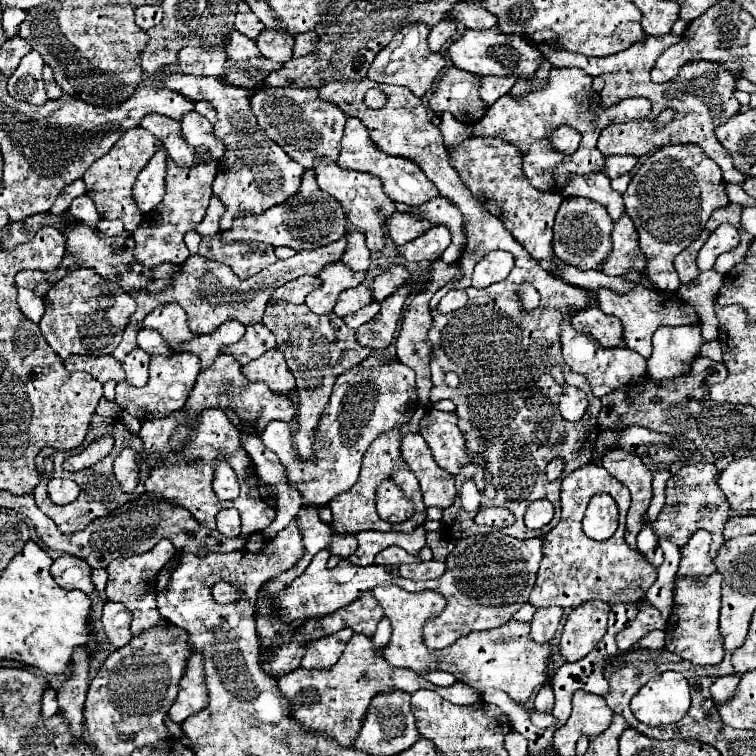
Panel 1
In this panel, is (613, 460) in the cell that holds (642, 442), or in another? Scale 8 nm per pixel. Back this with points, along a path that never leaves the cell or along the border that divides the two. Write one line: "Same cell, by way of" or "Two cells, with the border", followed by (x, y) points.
Two cells, with the border (617, 448), (637, 455), (651, 471), (653, 495), (647, 514)

